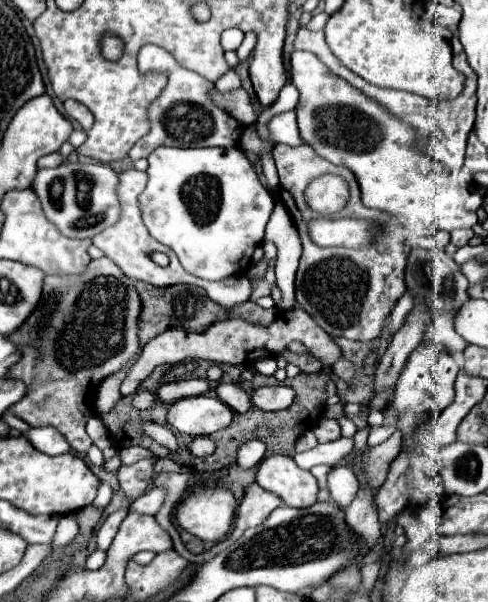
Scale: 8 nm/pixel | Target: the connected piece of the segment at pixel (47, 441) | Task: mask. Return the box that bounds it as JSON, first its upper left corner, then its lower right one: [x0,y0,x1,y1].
[23,427,71,455]

